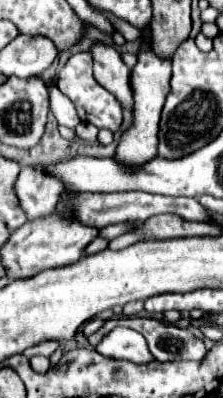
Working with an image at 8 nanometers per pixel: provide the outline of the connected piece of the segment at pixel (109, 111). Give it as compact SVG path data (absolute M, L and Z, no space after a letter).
M76 53L72 55L58 75L58 89L76 105L76 111L82 121L96 125L98 129L106 127L110 131L118 131L122 125L122 105L116 97L106 91L92 75L92 55L90 53Z

